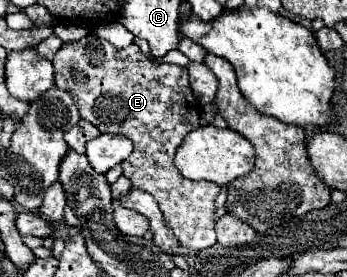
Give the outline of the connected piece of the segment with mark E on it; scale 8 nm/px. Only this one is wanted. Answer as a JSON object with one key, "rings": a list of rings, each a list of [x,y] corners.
{"rings":[[[89,33],[87,37],[65,43],[57,55],[53,57],[55,67],[55,85],[67,93],[71,93],[81,119],[93,123],[99,127],[101,133],[121,133],[127,139],[133,141],[135,149],[133,153],[121,163],[123,175],[131,179],[131,187],[147,191],[155,197],[165,223],[173,231],[175,239],[189,249],[205,249],[217,243],[215,239],[215,197],[219,195],[221,187],[217,183],[209,181],[189,181],[173,165],[173,157],[177,147],[181,145],[183,137],[199,127],[201,119],[201,103],[193,97],[193,91],[189,87],[189,75],[185,67],[169,65],[169,63],[157,63],[141,53],[141,49],[133,43],[125,49],[113,47],[109,41],[97,37],[95,33]]]}

